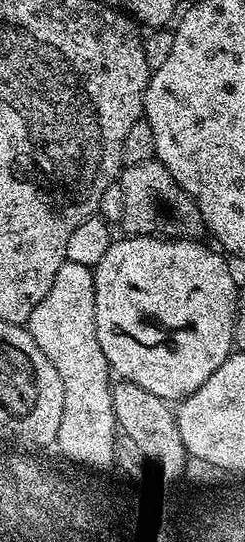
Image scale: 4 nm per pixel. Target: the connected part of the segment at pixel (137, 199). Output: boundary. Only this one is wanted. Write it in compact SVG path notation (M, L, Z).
M157 158L142 161L142 165L124 167L118 176L122 189L123 208L119 226L125 227L128 235L154 235L157 237L179 237L181 239L199 240L205 234L206 228L202 217L198 213L198 205L183 189L170 177L170 173Z

